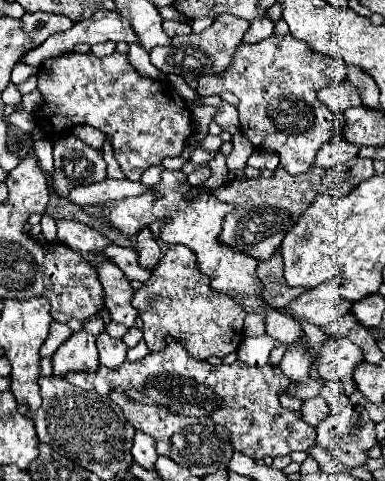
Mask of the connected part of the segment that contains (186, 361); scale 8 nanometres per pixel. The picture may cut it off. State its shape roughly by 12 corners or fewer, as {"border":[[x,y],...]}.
{"border":[[173,337],[117,369],[71,373],[227,427],[253,459],[305,451],[315,429],[279,405],[289,379],[243,361],[213,367]]}

